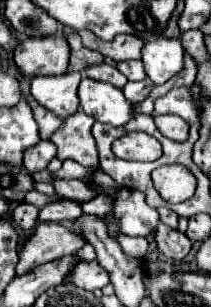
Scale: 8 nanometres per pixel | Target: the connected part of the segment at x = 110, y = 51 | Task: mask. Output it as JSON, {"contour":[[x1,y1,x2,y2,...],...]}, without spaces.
{"contour":[[79,31,79,37,87,49,95,49,103,53,105,57,111,57,113,61,125,61,125,59,141,59,143,41,139,37,131,35,117,35,113,41,101,41,89,31]]}

